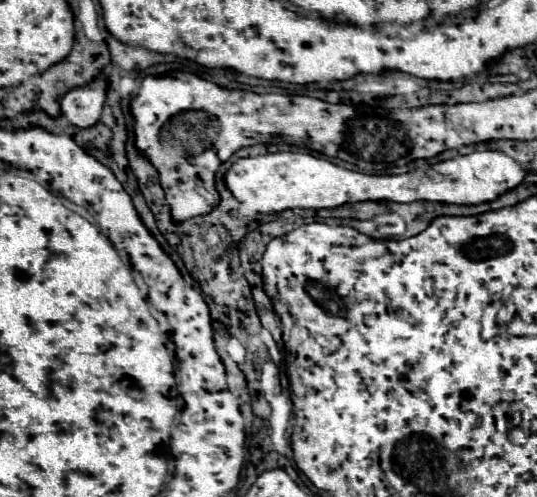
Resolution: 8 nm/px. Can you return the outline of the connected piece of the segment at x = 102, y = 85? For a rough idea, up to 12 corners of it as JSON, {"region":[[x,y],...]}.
{"region":[[99,73],[91,87],[63,97],[63,117],[93,127],[105,103],[109,81]]}

